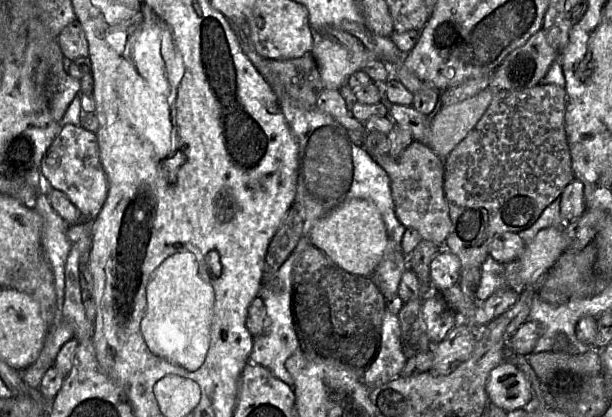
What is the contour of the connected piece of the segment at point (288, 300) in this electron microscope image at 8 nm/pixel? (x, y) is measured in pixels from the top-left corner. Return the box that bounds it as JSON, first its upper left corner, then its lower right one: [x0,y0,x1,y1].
[249,251,301,388]

